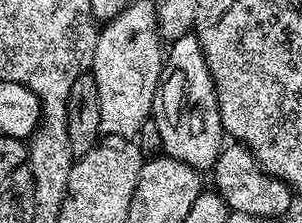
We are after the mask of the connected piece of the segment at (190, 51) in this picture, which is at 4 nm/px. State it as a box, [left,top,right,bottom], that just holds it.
[152,33,224,173]

